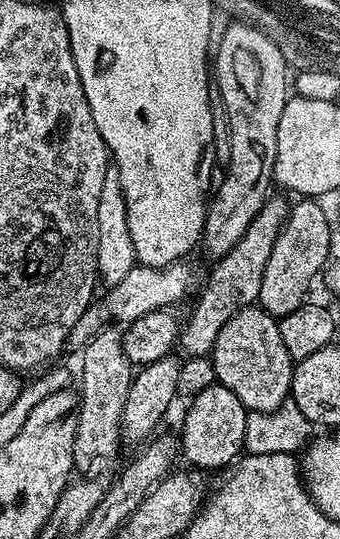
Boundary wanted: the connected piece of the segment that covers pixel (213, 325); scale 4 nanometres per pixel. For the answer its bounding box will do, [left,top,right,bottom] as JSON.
[180,195,291,357]

